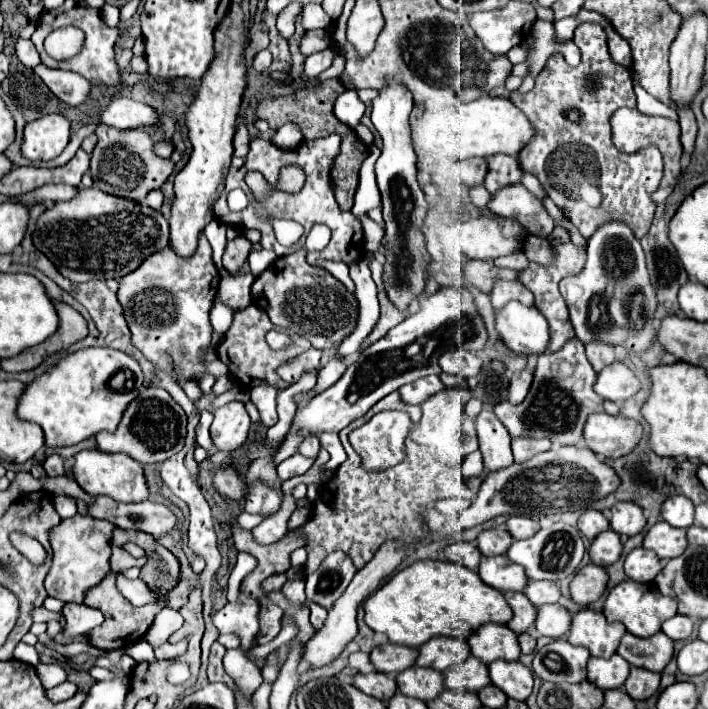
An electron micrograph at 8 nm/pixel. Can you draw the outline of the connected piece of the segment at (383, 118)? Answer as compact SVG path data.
M387 82L373 98L373 126L383 138L383 152L375 164L377 184L383 196L383 218L385 218L385 238L389 240L385 256L387 256L387 274L385 274L385 290L389 300L397 306L407 310L407 304L413 296L421 294L425 288L425 266L429 264L429 256L425 252L425 240L421 234L421 224L427 212L427 202L423 196L421 186L417 184L417 156L411 146L411 132L409 132L409 112L413 108L413 94L399 82Z

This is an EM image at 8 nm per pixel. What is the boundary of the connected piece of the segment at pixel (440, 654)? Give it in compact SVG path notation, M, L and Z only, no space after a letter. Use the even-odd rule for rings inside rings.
M433 636L429 642L419 646L417 666L437 668L439 672L443 672L449 666L461 664L469 654L471 650L465 640L449 636Z

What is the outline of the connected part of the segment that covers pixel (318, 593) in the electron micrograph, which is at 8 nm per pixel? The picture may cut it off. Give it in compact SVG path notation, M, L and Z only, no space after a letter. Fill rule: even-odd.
M331 552L323 564L305 578L307 584L307 600L317 602L323 608L331 608L333 602L343 594L347 584L353 580L357 568L349 554Z

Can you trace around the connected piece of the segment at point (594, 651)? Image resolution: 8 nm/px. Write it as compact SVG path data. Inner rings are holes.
M583 608L573 616L567 640L575 646L585 646L591 656L607 658L615 654L623 634L625 626L621 622L607 622L601 612Z

